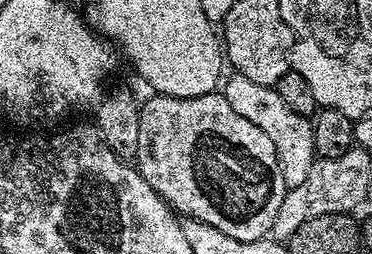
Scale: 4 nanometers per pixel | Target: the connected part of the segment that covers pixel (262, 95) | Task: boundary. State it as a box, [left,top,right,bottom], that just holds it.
[222,72,317,190]

